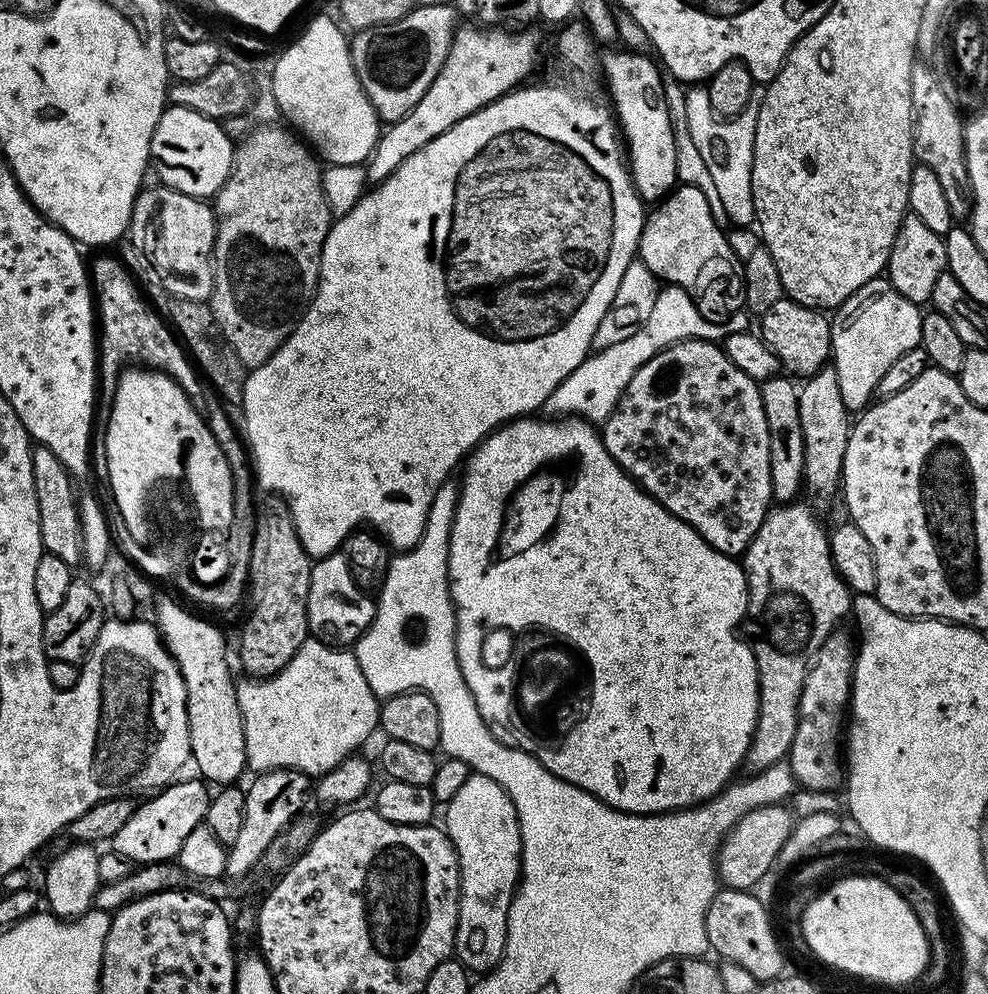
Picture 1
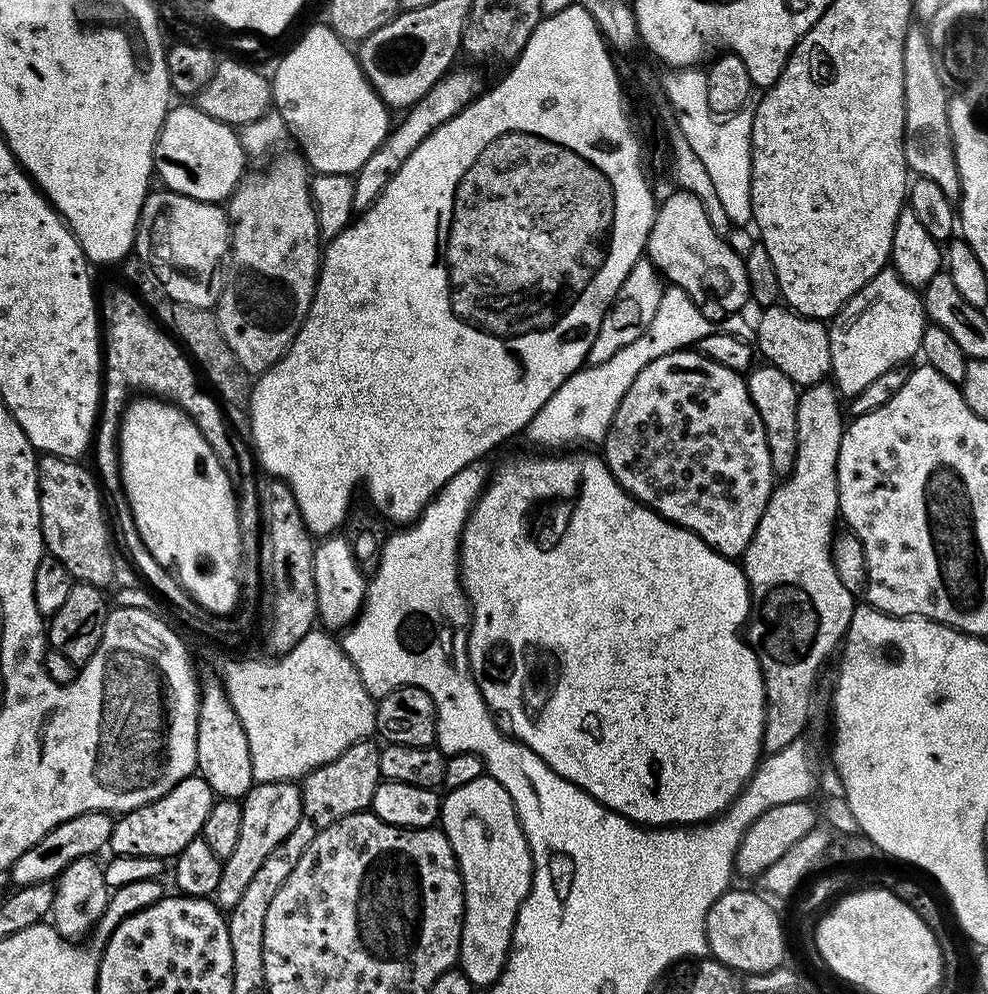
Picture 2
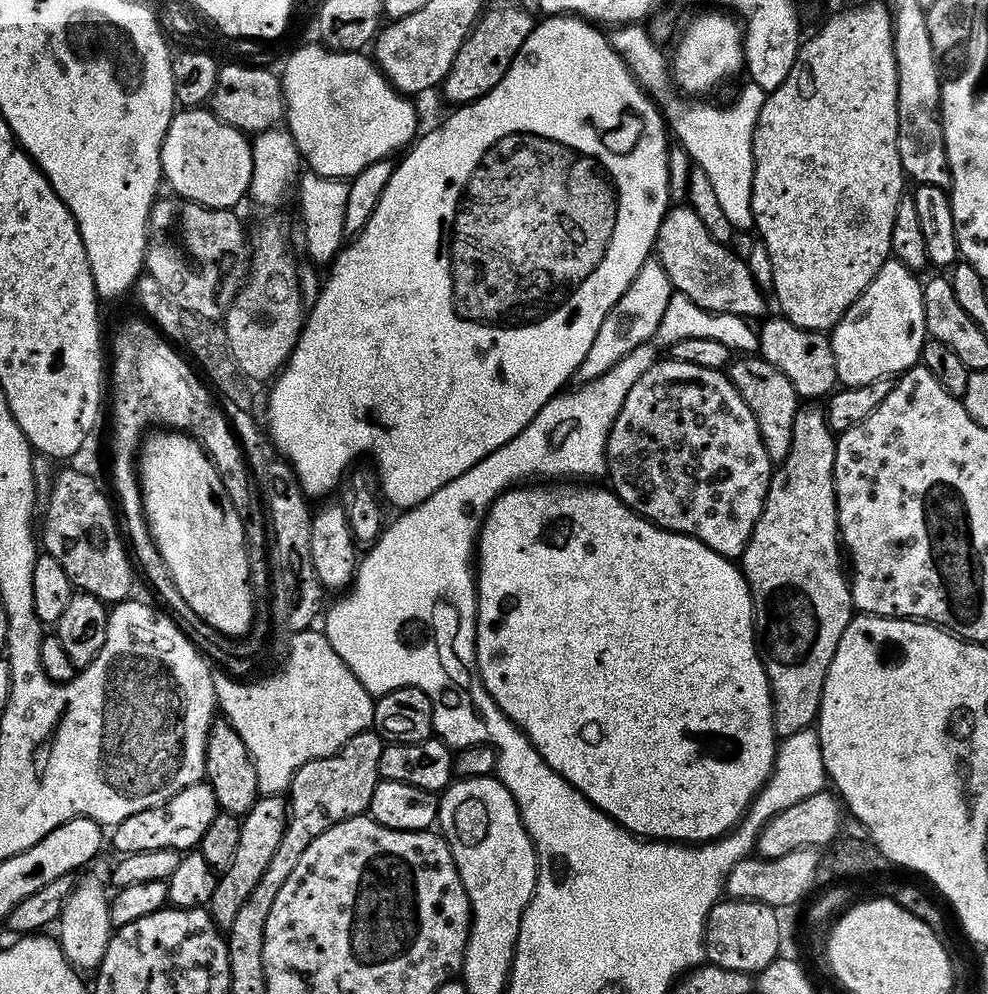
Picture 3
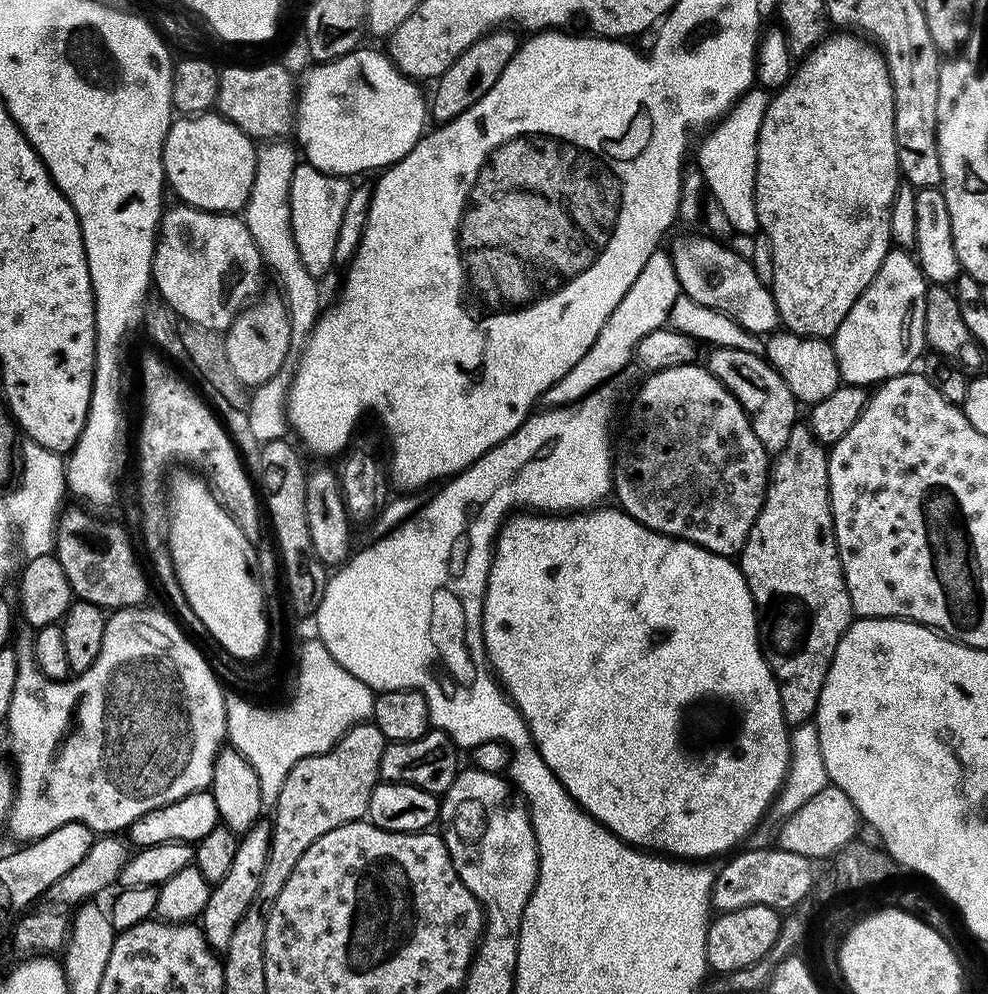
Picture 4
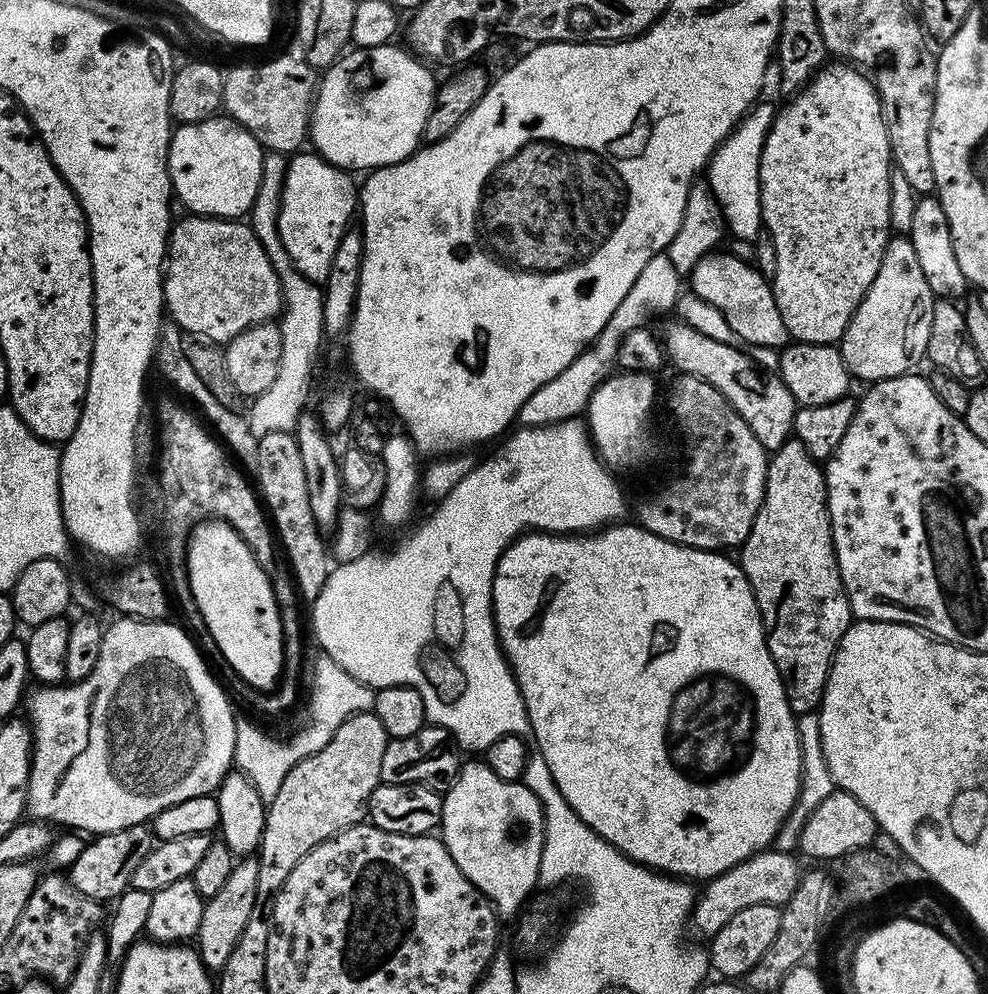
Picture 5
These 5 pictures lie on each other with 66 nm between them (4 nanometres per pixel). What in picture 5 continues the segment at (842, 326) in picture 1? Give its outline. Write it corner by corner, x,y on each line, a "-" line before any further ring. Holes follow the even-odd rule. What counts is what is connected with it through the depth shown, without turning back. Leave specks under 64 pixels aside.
896,234
891,237
882,254
882,262
878,266
878,274
866,290
862,302
854,310
850,322
844,331
844,337
838,342
838,347
844,364
853,377
867,382
885,380
895,376
911,373
919,360
925,359
930,338
930,318
934,297
930,286
926,286
926,277
918,266
918,258
914,254
914,246
907,235

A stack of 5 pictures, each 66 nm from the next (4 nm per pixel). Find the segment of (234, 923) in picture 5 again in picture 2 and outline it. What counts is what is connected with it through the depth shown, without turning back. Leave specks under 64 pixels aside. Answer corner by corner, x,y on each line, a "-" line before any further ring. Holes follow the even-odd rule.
294,780
257,783
242,800
242,831
238,833
238,846
234,854
223,861
222,878
218,878
218,890
214,897
221,909
227,910
242,898
242,890
254,879
254,873
262,867
262,862
298,826
302,818
301,785

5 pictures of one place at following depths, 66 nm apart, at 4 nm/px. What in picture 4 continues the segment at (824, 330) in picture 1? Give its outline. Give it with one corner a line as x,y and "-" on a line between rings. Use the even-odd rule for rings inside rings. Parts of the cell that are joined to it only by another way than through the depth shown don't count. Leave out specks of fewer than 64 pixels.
777,330
767,337
763,355
782,374
782,382
790,386
790,394
801,405
811,406
834,394
841,386
838,358
832,349
831,339
823,336
800,336
797,332

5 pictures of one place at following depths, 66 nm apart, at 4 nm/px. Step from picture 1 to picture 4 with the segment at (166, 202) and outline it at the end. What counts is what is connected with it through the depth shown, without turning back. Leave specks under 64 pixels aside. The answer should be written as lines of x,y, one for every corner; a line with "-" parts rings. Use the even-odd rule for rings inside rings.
177,202
165,207
156,234
156,249
152,259
152,283
160,291
159,299
175,310
181,321
197,324
211,332
228,331
243,308
261,295
266,265
250,230
239,215
227,212
204,212
192,205

